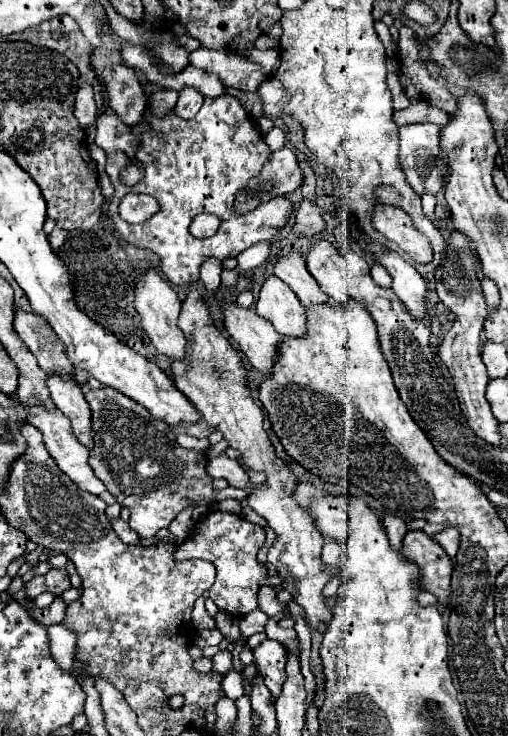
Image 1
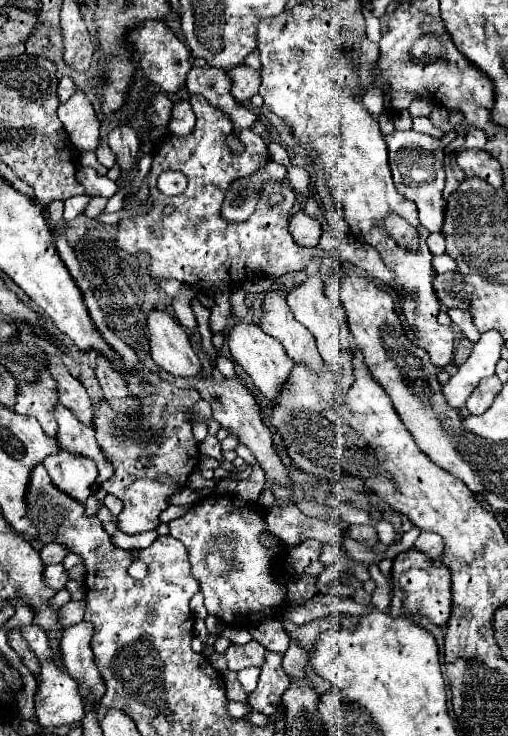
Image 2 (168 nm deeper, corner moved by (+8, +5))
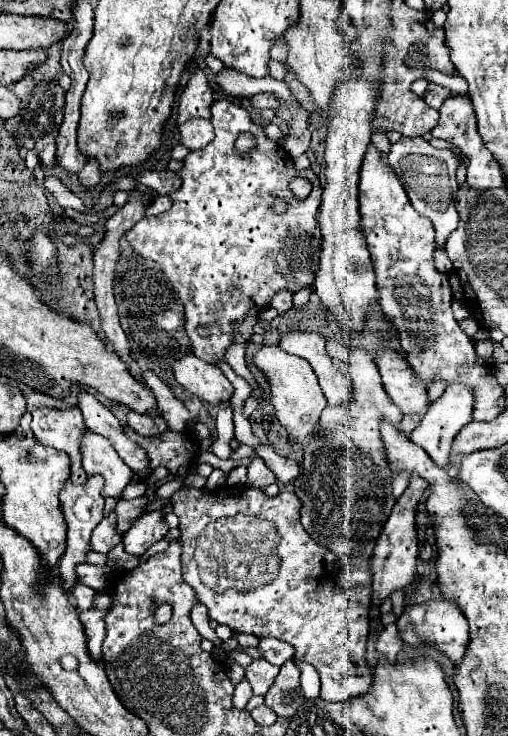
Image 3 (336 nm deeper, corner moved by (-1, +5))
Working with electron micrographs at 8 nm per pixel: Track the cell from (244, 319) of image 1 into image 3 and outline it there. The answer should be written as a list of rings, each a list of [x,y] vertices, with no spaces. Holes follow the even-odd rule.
[[[265,346],[255,354],[257,368],[263,370],[265,378],[271,386],[271,404],[275,408],[275,416],[279,424],[289,432],[289,440],[301,444],[317,426],[321,410],[327,406],[327,400],[317,384],[317,376],[313,376],[313,368],[307,360],[291,356],[283,352],[279,346]]]

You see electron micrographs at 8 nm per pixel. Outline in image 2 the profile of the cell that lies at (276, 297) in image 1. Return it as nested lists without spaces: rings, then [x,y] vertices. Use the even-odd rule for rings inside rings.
[[[270,290],[262,302],[262,316],[260,328],[274,336],[286,350],[286,354],[310,366],[314,372],[324,372],[324,360],[318,354],[314,336],[304,328],[286,304],[286,290]]]

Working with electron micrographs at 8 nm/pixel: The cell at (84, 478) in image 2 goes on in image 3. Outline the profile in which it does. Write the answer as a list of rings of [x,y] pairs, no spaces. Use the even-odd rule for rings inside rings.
[[[89,476],[87,484],[71,484],[67,482],[65,490],[61,492],[61,508],[67,520],[67,550],[59,560],[59,576],[61,580],[65,580],[65,592],[71,592],[73,586],[79,582],[77,574],[75,574],[75,566],[83,564],[87,558],[87,552],[91,552],[91,532],[93,528],[103,520],[103,496],[101,496],[101,488],[103,488],[103,480],[99,476]]]

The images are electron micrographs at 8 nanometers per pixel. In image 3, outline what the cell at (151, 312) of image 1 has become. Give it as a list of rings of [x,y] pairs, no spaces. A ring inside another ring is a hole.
[[[193,354],[183,356],[173,366],[175,380],[193,396],[209,402],[211,406],[217,406],[221,402],[229,402],[233,396],[233,386],[225,378],[225,374],[203,360],[199,360]]]

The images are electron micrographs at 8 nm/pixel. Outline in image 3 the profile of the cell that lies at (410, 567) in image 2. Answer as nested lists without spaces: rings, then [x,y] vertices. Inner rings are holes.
[[[435,594],[435,598],[425,606],[411,606],[409,610],[405,610],[397,618],[397,628],[405,646],[419,646],[419,644],[437,646],[437,650],[443,656],[447,656],[453,664],[461,662],[461,656],[465,654],[465,648],[469,644],[469,632],[467,632],[469,628],[465,616],[457,608],[457,604],[451,604],[441,594]]]

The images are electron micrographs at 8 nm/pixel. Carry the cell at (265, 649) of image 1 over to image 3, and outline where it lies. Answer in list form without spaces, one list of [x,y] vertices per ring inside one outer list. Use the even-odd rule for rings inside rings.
[[[289,660],[281,666],[281,672],[269,692],[265,694],[265,704],[277,714],[277,716],[295,716],[297,708],[305,702],[301,686],[299,686],[301,670],[299,666]]]

